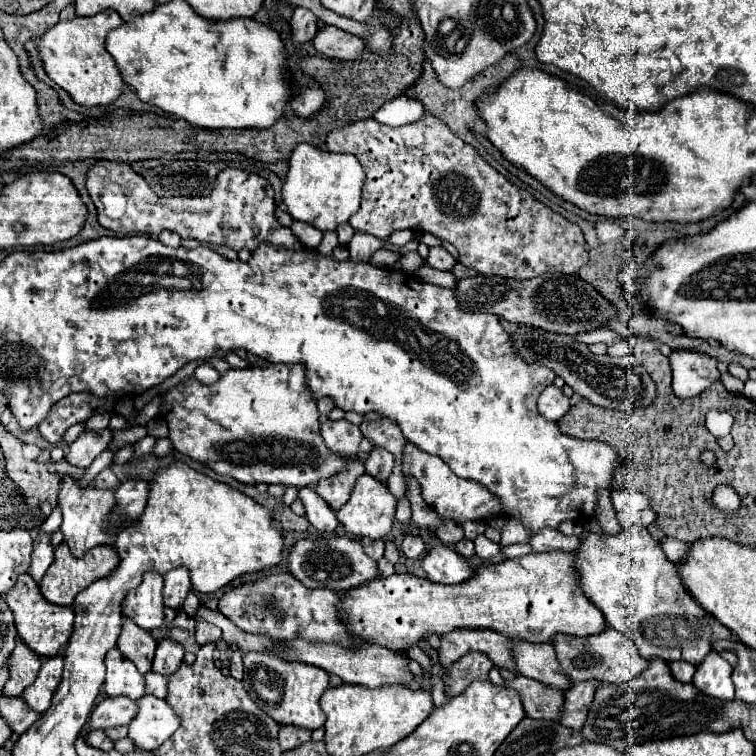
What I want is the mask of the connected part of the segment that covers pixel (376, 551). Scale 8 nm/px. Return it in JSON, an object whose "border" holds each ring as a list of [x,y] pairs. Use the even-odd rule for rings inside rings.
{"border":[[[363,538],[363,540],[361,540],[361,544],[363,544],[363,550],[365,550],[365,554],[367,554],[369,558],[379,560],[379,558],[383,556],[383,548],[385,548],[385,542],[383,542],[383,540]]]}

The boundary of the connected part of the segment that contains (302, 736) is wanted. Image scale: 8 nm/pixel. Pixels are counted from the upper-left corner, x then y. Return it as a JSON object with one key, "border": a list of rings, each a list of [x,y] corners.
{"border":[[[281,726],[279,730],[279,742],[281,742],[281,750],[295,750],[301,744],[305,744],[307,740],[311,740],[311,730],[305,728],[295,728],[295,726]]]}

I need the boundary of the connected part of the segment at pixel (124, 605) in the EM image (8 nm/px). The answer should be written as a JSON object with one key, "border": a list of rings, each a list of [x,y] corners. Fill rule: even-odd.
{"border":[[[145,572],[143,580],[137,588],[129,590],[129,594],[121,602],[121,614],[131,618],[143,630],[155,630],[163,624],[163,578],[155,572]]]}

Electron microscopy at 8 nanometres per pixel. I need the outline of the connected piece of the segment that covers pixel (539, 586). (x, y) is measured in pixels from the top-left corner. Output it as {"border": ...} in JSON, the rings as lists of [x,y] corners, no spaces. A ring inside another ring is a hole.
{"border":[[[543,552],[543,554],[525,554],[519,558],[511,558],[499,564],[483,564],[475,568],[475,576],[463,584],[435,584],[425,578],[417,578],[413,574],[391,574],[387,578],[375,578],[375,582],[367,582],[367,586],[359,586],[355,590],[345,592],[339,598],[337,610],[339,620],[361,640],[371,640],[373,644],[387,646],[389,650],[401,652],[417,646],[427,636],[443,636],[457,628],[471,630],[495,630],[509,638],[543,644],[553,642],[557,634],[565,636],[591,636],[605,630],[607,622],[579,590],[575,590],[575,570],[571,570],[571,552]]]}

